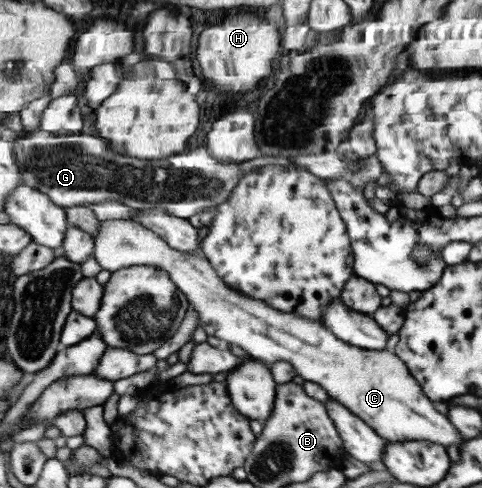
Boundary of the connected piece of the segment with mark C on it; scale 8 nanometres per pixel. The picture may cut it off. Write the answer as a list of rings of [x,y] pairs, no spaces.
[[[134,219],[103,220],[98,229],[98,237],[95,238],[94,257],[102,268],[111,273],[134,265],[150,265],[167,270],[171,274],[172,281],[187,295],[194,309],[200,312],[204,330],[210,336],[220,339],[222,344],[235,344],[254,359],[259,359],[269,365],[278,361],[289,362],[303,380],[318,383],[326,390],[328,396],[346,405],[352,413],[366,421],[368,426],[371,426],[387,441],[430,441],[440,446],[452,445],[456,448],[464,445],[466,439],[456,430],[447,415],[442,415],[433,408],[432,400],[428,398],[423,391],[423,386],[420,386],[418,379],[411,373],[407,362],[404,362],[404,359],[395,352],[354,346],[338,338],[320,321],[278,310],[264,299],[250,297],[238,290],[233,290],[229,283],[220,277],[206,256],[176,250],[159,234],[156,234],[156,231],[150,230],[140,222]]]

